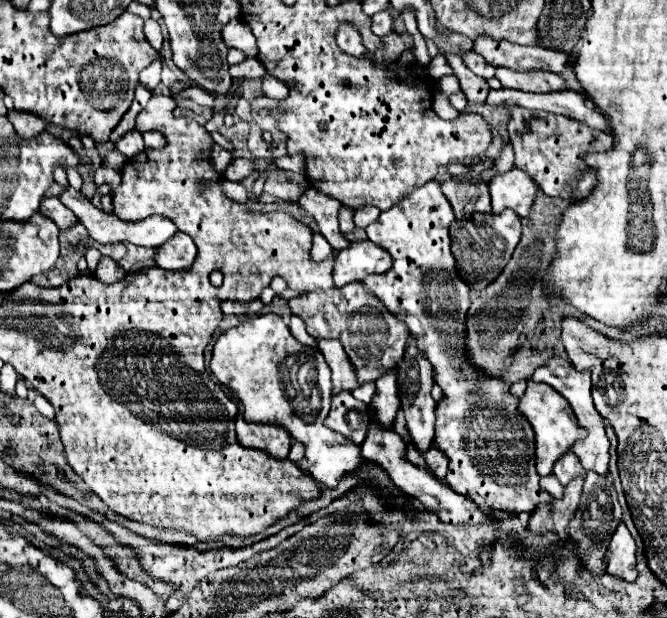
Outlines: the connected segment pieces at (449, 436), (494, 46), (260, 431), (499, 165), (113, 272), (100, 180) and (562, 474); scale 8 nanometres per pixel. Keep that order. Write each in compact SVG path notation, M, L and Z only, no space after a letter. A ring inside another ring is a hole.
M435 180L411 192L411 196L407 196L407 200L401 200L395 208L381 212L377 224L367 226L367 238L391 254L393 266L383 276L369 275L363 284L377 300L385 304L385 308L393 316L397 316L407 324L409 334L417 344L417 350L423 352L423 356L433 366L435 384L439 384L443 390L443 400L439 400L435 408L437 424L435 424L433 446L439 448L449 460L449 472L445 476L445 484L453 492L473 500L481 508L499 512L501 518L517 516L521 512L533 514L533 510L539 504L551 504L553 500L551 496L545 496L539 486L539 474L535 470L535 436L533 436L535 432L527 422L527 418L517 412L519 398L509 392L511 384L507 384L505 380L491 378L487 374L485 376L477 374L467 360L467 350L463 350L463 344L467 340L465 334L467 328L463 326L463 322L471 306L471 300L469 300L469 286L459 276L455 258L451 254L449 226L453 220L455 216L451 212L451 206L447 204L447 198L441 196L439 182Z
M481 36L473 42L473 50L481 54L491 66L503 66L517 72L527 70L545 70L561 74L567 64L567 54L551 52L539 46L519 46L507 42L495 42L487 36Z
M241 412L237 414L235 428L237 428L237 440L243 448L263 450L277 460L287 458L291 448L291 436L287 436L283 428L275 428L275 424L247 424Z
M507 145L502 150L500 157L495 160L494 167L486 169L482 172L482 180L488 181L497 174L503 174L505 172L508 172L515 166L514 159L515 155L513 148L511 145Z
M103 256L101 262L99 262L99 266L97 266L97 270L95 270L95 276L103 284L115 284L115 282L123 280L127 276L127 272L117 262L113 262L111 258Z
M100 167L94 172L94 182L97 187L103 184L111 184L114 189L121 183L121 172L111 168Z
M567 452L567 456L563 456L563 460L559 460L559 464L555 464L555 472L553 474L561 482L561 486L567 486L575 478L585 478L587 476L583 466L575 460L573 452Z

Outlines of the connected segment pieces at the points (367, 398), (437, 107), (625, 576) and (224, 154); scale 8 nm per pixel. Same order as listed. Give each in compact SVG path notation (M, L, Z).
M366 382L363 385L358 386L353 392L352 395L367 405L371 403L372 397L376 392L376 387L374 382Z
M442 92L436 93L433 98L432 108L441 119L453 120L459 115L459 112L451 106L449 97Z
M621 522L615 530L615 534L609 540L609 550L605 554L607 562L607 574L621 578L625 582L635 582L637 570L635 570L635 540L631 538L629 530Z
M213 146L213 166L215 166L215 170L219 172L219 174L223 174L225 170L227 170L227 166L231 164L231 152L227 152L227 150L223 150L221 146Z

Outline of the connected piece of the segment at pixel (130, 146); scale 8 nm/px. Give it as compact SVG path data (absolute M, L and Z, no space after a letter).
M138 131L129 132L116 142L115 146L128 159L133 158L137 154L145 150L145 144L143 144L142 134Z

